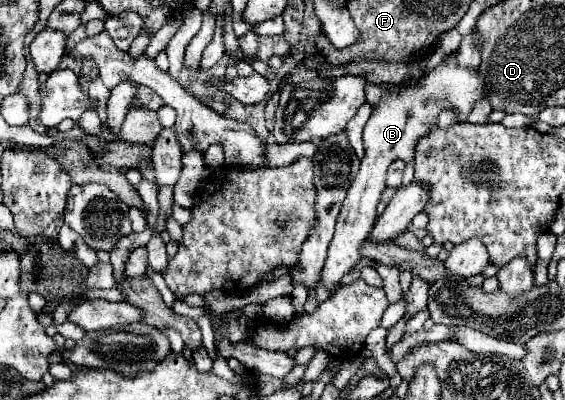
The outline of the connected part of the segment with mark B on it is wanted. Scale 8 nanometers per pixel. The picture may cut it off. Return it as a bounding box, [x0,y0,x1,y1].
[321,54,485,292]

